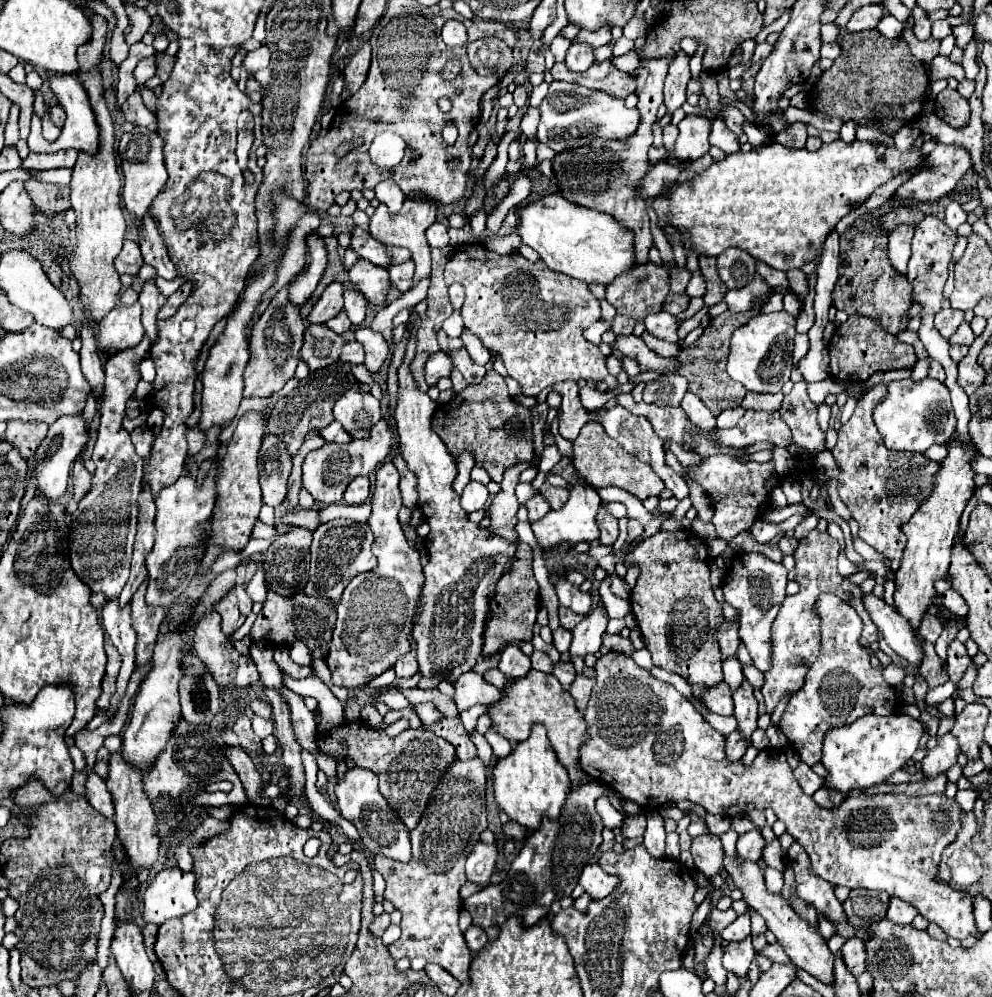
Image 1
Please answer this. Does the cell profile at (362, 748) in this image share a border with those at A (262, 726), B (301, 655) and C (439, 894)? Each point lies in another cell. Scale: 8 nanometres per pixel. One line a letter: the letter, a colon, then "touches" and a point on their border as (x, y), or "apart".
A: apart
B: apart
C: touches (431, 794)

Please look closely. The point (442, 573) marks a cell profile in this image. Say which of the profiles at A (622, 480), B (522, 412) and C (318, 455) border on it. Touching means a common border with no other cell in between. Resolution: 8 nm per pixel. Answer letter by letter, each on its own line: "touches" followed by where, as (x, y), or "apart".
A: apart
B: touches (440, 435)
C: touches (397, 432)

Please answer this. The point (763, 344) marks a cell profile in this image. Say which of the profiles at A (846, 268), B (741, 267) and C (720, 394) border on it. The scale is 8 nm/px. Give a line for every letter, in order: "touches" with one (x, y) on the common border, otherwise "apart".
A: apart
B: apart
C: touches (728, 354)

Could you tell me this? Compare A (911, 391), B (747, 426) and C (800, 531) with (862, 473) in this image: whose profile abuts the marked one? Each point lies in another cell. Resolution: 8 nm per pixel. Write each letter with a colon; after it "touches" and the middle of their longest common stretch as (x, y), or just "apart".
A: touches (881, 434)
B: apart
C: apart

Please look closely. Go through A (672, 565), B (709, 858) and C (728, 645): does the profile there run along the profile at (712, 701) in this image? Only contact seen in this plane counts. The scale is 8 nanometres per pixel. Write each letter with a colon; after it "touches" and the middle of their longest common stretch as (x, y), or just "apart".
A: touches (709, 686)
B: apart
C: apart

